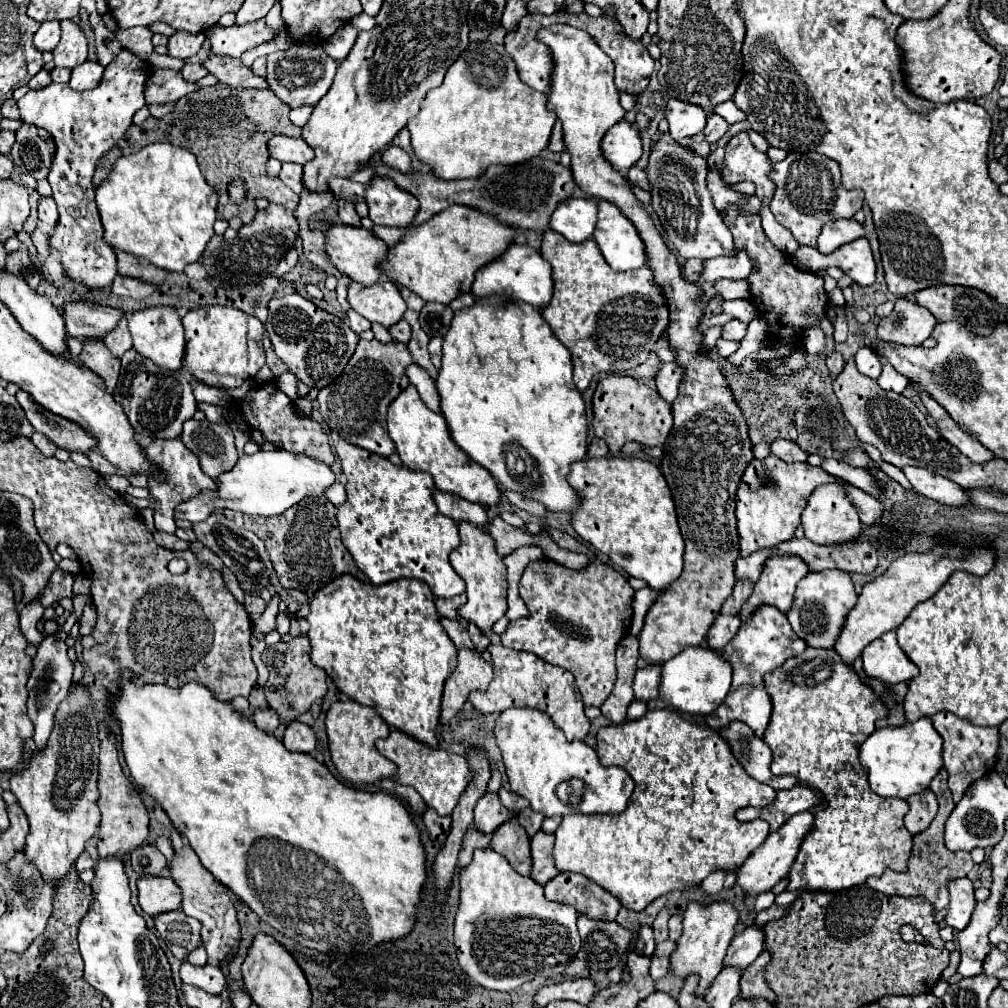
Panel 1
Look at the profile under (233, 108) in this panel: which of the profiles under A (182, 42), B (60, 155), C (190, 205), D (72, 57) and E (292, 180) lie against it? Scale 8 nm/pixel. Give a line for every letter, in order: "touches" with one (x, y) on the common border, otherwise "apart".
A: apart
B: touches (106, 153)
C: touches (176, 146)
D: apart
E: touches (288, 187)

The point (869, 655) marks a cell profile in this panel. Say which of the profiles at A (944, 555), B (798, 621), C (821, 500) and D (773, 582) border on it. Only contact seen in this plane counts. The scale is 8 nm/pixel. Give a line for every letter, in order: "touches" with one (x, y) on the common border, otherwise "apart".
A: touches (874, 639)
B: apart
C: apart
D: apart

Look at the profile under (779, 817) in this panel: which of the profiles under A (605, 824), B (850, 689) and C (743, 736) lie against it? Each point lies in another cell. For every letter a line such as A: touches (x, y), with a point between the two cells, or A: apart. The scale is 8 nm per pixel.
A: touches (756, 818)
B: touches (812, 788)
C: touches (787, 788)

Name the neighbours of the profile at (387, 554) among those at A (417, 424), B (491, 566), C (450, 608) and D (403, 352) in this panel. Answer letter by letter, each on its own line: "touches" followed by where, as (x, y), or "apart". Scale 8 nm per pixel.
A: touches (424, 472)
B: touches (450, 561)
C: touches (446, 597)
D: touches (362, 448)

